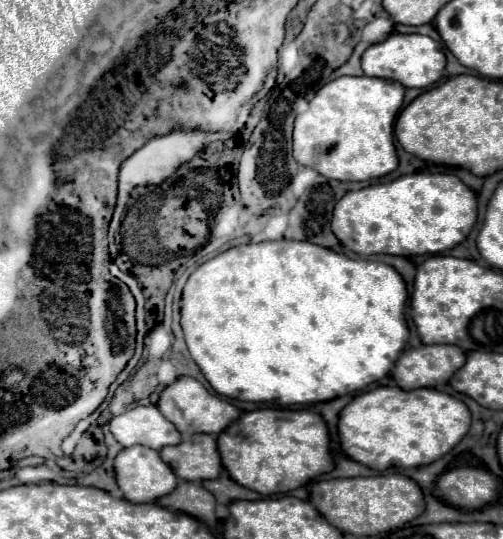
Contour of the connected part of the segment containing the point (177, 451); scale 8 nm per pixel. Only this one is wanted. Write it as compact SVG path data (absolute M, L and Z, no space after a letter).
M207 433L187 435L179 445L167 445L159 453L175 475L185 481L217 479L221 473L217 441Z

